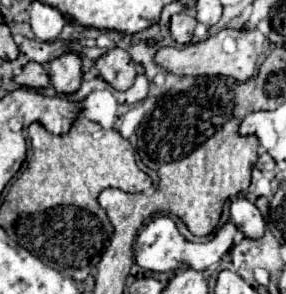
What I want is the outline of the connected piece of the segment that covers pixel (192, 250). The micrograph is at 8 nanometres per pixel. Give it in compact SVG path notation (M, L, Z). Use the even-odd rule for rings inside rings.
M157 216L157 218L151 218L143 230L139 232L137 236L137 250L135 250L135 260L141 268L145 270L151 270L151 272L169 272L169 270L175 270L179 268L181 264L187 264L195 270L205 270L209 266L213 266L215 262L219 262L219 258L231 250L233 246L233 238L235 238L235 232L237 228L233 228L231 222L227 222L225 226L221 226L217 232L215 232L215 238L205 242L205 244L191 244L187 240L183 240L183 236L177 232L177 226L175 222L169 218L169 216Z

